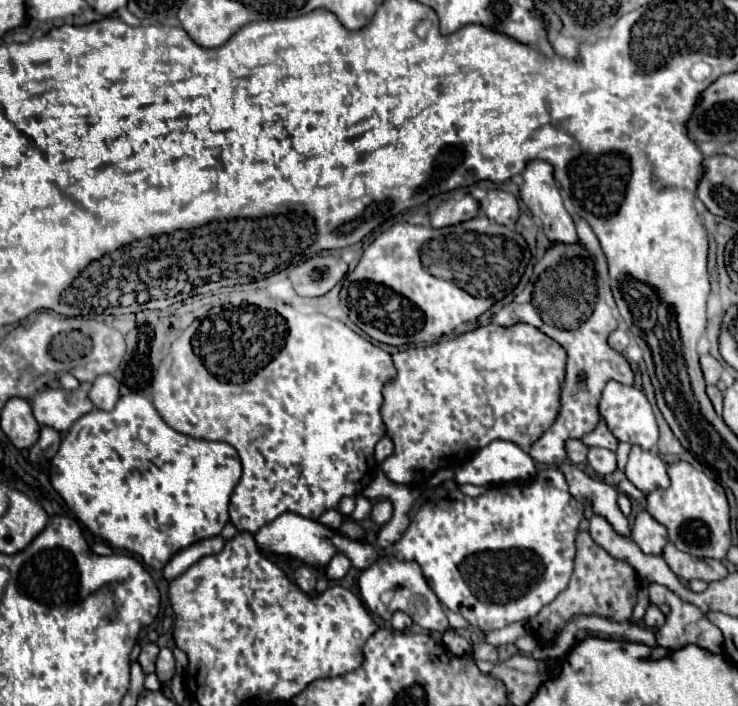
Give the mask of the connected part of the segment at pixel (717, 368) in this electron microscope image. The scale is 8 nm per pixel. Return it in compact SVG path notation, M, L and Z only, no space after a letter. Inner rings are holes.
M700 355L700 365L702 365L702 373L708 385L716 385L720 375L722 375L722 365L712 357L712 355Z

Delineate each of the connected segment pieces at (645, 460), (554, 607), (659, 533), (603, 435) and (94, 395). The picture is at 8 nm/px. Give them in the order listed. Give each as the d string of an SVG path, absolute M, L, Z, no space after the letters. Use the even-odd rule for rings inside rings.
M632 445L626 463L626 477L646 495L652 489L666 489L670 485L668 465L658 455L640 449L640 445Z
M580 531L576 537L576 557L574 557L574 573L568 587L558 593L558 597L546 605L536 617L530 619L534 637L540 641L554 641L558 631L566 625L572 615L600 615L606 619L628 621L632 617L632 609L636 605L636 589L638 589L636 571L620 559L610 557L600 545L596 545L588 531Z
M640 511L632 525L632 539L646 555L662 555L664 545L668 543L668 533L650 513Z
M600 417L598 425L596 425L596 429L592 429L592 433L586 433L582 437L582 443L588 447L606 447L610 451L616 451L616 447L618 447L618 441L616 441L616 437L612 437L604 417Z
M100 375L96 381L94 381L94 385L92 385L92 389L90 389L90 393L88 393L88 397L90 397L90 401L94 403L94 407L96 409L104 409L104 411L108 411L108 409L112 409L114 405L116 405L116 401L118 401L118 381L112 377L112 375Z

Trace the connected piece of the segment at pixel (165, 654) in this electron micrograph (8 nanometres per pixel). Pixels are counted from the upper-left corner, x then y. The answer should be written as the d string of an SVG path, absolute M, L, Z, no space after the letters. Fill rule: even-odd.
M162 647L160 653L158 653L156 673L158 673L158 677L160 677L162 683L168 683L170 677L175 675L175 659L172 651L168 647Z

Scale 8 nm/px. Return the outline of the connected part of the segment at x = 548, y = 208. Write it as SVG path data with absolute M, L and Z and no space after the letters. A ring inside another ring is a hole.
M528 163L526 169L522 171L522 181L524 183L520 185L520 197L530 207L530 211L536 217L540 217L546 237L550 241L564 241L564 243L578 241L574 221L572 221L572 217L568 215L568 211L562 205L560 187L558 187L558 181L554 179L554 167L550 163Z

